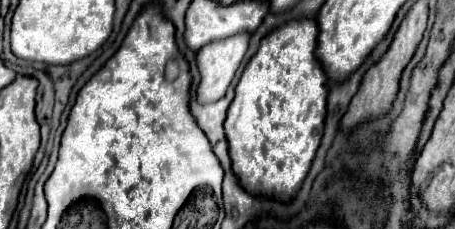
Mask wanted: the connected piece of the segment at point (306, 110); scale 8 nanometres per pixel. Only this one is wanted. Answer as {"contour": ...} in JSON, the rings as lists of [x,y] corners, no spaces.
{"contour":[[[311,17],[293,19],[269,31],[261,39],[257,53],[247,63],[235,87],[235,99],[225,119],[225,133],[229,141],[229,155],[233,159],[233,171],[239,175],[241,185],[251,193],[269,193],[279,201],[289,201],[299,191],[305,175],[309,173],[311,161],[323,137],[323,121],[327,113],[325,105],[329,93],[327,73],[315,57],[317,33],[317,21]]]}

